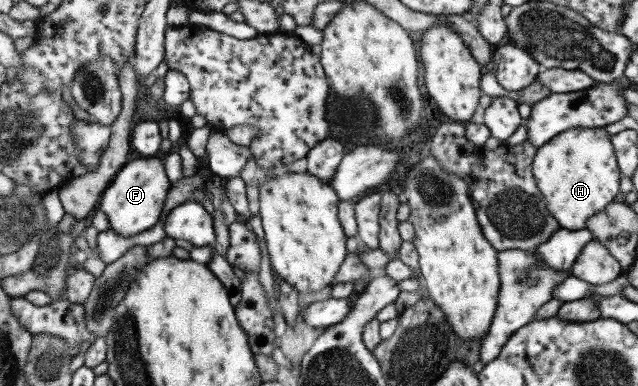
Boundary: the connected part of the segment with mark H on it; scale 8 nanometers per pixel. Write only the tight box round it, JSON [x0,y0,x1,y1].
[530,127,621,229]

